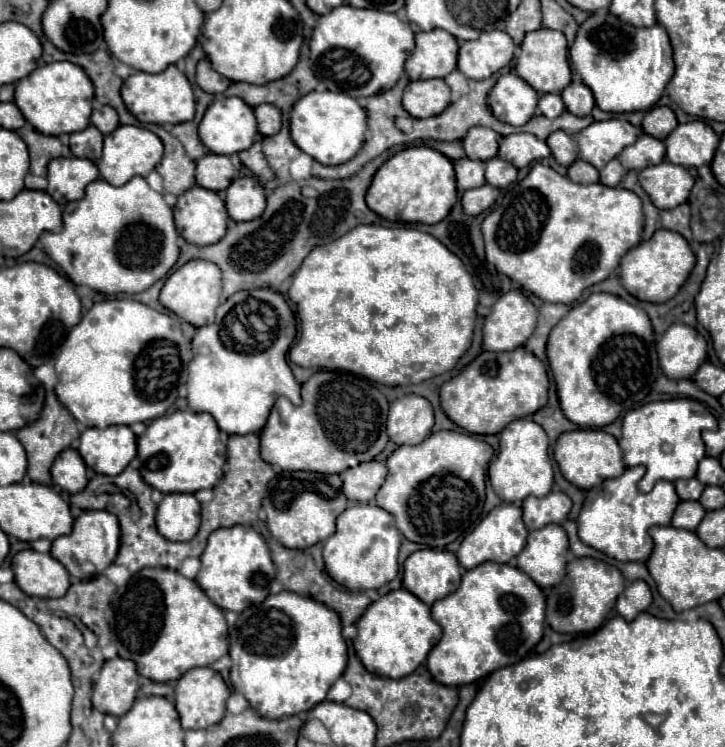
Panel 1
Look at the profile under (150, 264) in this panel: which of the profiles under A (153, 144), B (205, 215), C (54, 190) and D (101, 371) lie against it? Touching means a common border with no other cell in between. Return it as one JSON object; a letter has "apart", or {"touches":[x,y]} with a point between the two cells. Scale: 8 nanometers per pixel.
{"A":{"touches":[123,183]},"B":{"touches":[177,230]},"C":{"touches":[84,192]},"D":{"touches":[118,296]}}

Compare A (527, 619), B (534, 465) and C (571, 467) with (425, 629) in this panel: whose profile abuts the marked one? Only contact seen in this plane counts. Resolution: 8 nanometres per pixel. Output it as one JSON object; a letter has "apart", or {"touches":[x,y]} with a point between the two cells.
{"A":{"touches":[440,636]},"B":"apart","C":"apart"}

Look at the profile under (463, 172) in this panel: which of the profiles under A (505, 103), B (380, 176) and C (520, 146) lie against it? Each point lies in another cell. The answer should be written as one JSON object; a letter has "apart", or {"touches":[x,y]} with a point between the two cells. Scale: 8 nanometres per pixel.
{"A":"apart","B":{"touches":[455,178]},"C":"apart"}

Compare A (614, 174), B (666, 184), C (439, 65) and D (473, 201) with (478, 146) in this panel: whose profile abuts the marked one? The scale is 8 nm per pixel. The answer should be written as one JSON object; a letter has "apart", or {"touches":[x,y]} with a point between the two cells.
{"A":"apart","B":"apart","C":"apart","D":"apart"}

